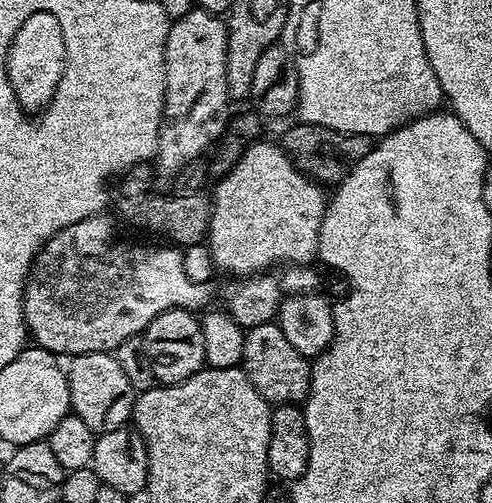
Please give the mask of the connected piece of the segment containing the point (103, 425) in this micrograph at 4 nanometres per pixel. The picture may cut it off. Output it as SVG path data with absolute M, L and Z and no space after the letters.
M113 352L85 353L73 358L69 364L66 382L70 388L70 408L73 416L84 419L94 434L116 431L133 418L136 391L132 383L128 383Z

